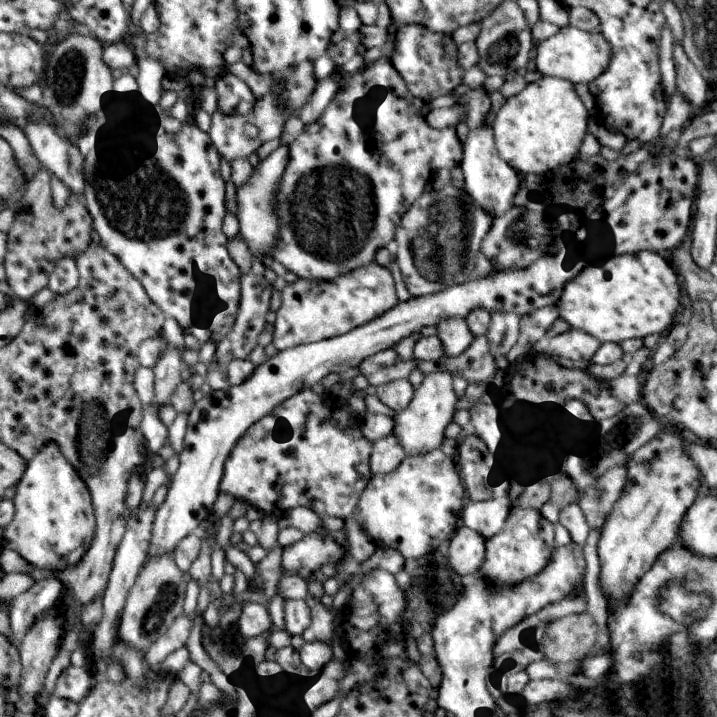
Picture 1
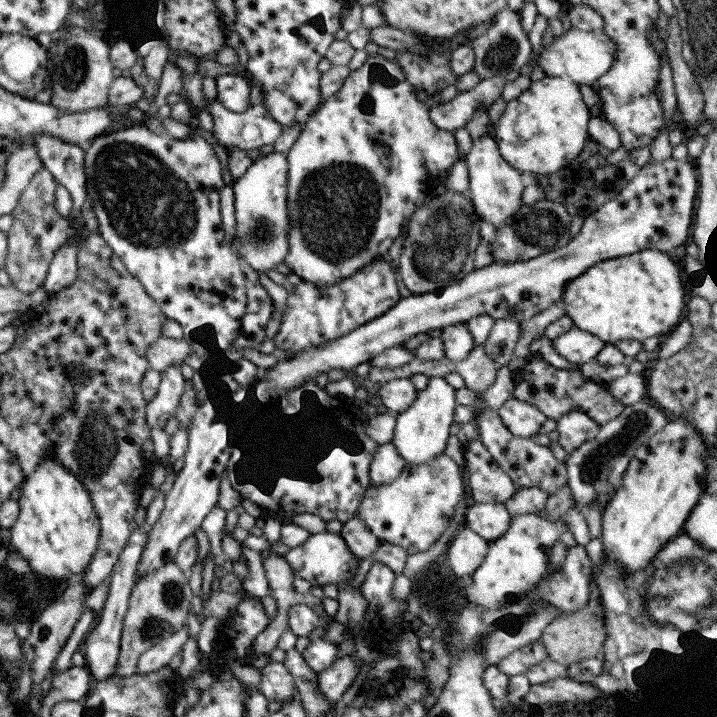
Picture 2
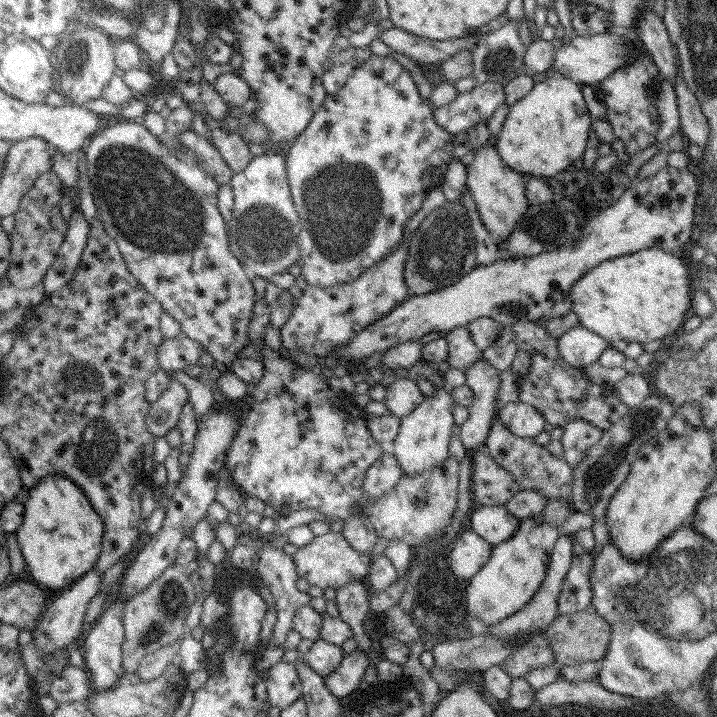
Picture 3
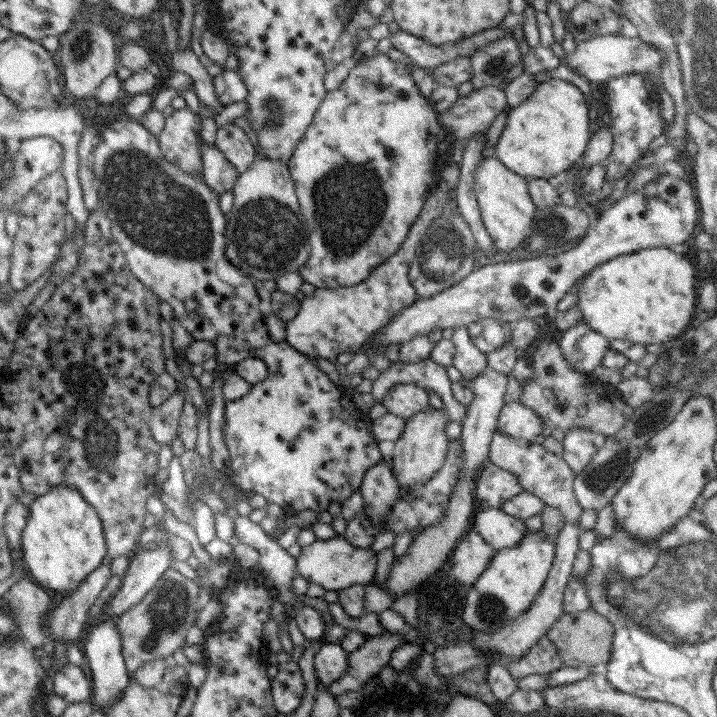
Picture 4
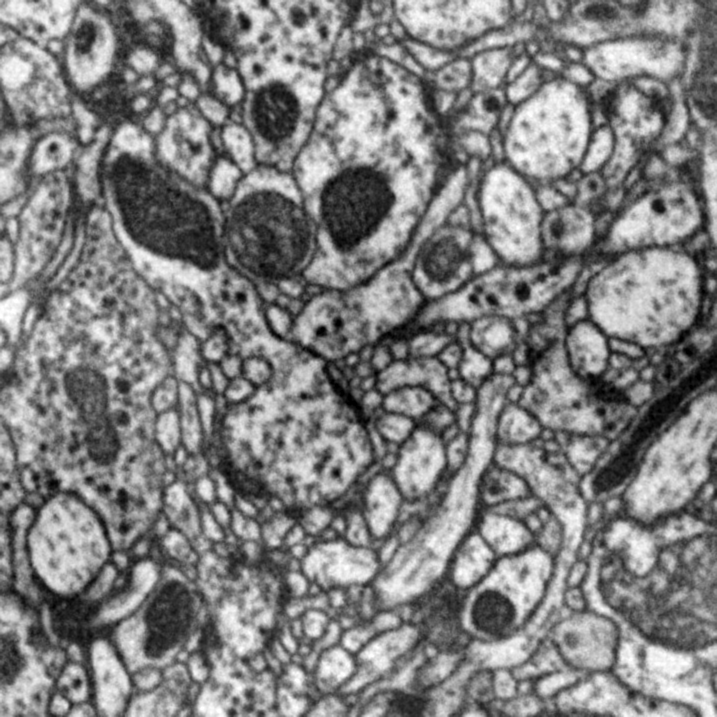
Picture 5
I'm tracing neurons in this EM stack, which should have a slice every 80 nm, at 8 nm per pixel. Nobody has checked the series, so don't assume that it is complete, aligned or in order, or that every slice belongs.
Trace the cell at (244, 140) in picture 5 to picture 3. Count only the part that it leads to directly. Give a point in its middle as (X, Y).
(235, 151)

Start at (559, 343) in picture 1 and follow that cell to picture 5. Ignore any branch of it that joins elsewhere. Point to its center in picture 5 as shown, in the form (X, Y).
(588, 349)

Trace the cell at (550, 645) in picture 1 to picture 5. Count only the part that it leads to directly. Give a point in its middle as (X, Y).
(587, 642)

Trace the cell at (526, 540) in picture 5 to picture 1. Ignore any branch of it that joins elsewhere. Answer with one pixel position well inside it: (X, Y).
(488, 518)

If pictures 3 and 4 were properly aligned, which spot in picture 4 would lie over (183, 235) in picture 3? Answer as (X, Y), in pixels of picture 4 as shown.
(183, 235)

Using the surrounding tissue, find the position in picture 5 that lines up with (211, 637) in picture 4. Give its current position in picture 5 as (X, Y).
(211, 637)

